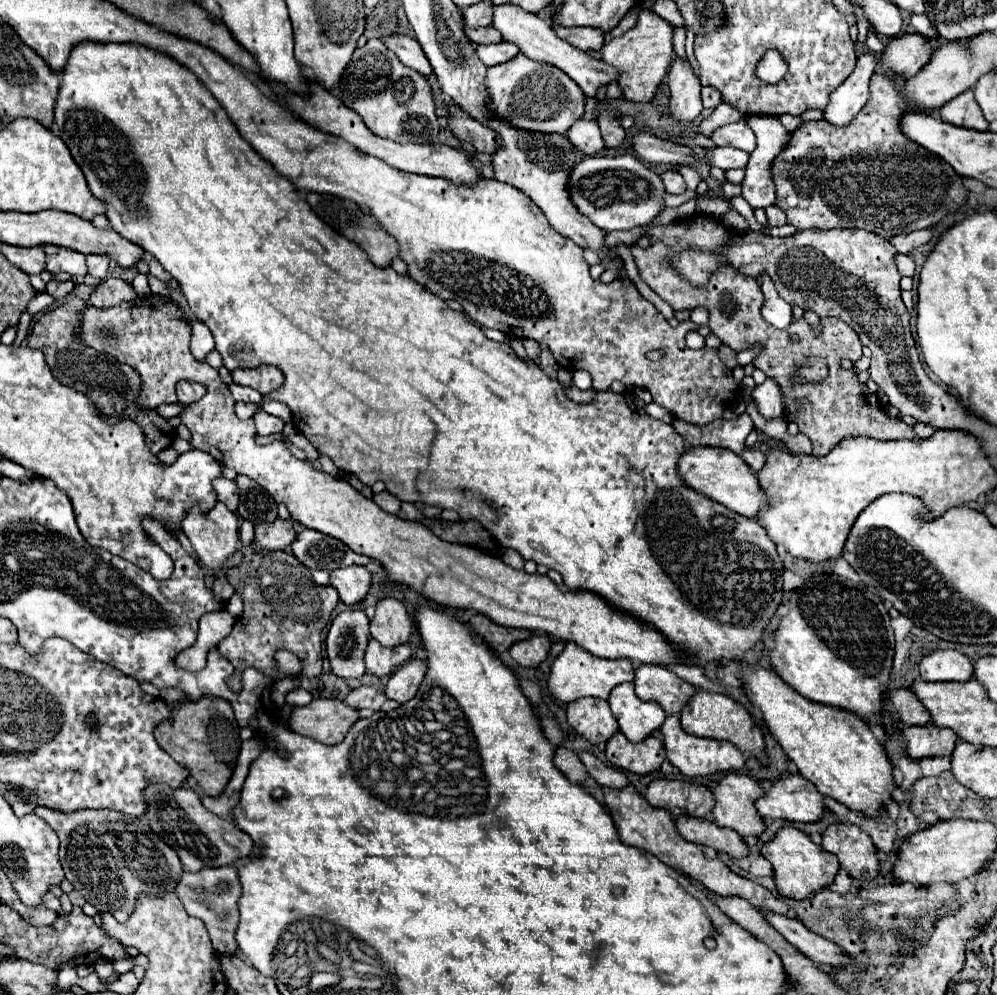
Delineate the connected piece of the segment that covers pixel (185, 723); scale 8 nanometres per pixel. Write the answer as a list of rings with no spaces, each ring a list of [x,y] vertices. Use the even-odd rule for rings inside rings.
[[[203,696],[195,702],[183,700],[171,710],[169,720],[163,720],[155,726],[155,740],[171,758],[189,768],[189,774],[203,790],[207,790],[205,794],[209,796],[223,792],[241,748],[239,726],[233,716],[233,708],[227,700],[215,696]]]

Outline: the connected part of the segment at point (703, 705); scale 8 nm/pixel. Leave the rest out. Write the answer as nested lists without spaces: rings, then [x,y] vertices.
[[[703,690],[695,692],[689,704],[685,704],[685,708],[681,710],[681,724],[685,732],[693,732],[695,736],[703,736],[703,738],[733,742],[747,756],[755,756],[761,762],[767,762],[763,734],[759,726],[753,722],[749,712],[727,694],[715,694],[715,692],[703,692]]]

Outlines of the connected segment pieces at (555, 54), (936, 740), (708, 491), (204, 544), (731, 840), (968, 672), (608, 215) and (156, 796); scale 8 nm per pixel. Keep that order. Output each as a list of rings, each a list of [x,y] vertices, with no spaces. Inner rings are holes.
[[[493,4],[493,26],[503,34],[507,42],[513,42],[519,46],[519,50],[529,56],[535,62],[551,64],[559,70],[563,70],[569,78],[573,78],[579,88],[585,92],[587,98],[595,98],[597,88],[603,84],[609,84],[611,80],[617,80],[617,70],[607,66],[601,60],[589,58],[583,50],[573,48],[569,42],[557,38],[557,34],[551,28],[551,22],[541,20],[537,14],[525,14],[521,8],[511,4]]]
[[[909,726],[903,728],[905,738],[905,754],[909,758],[933,758],[933,756],[949,756],[955,748],[957,734],[949,728],[929,726]]]
[[[689,448],[679,456],[677,472],[687,488],[723,504],[741,516],[755,518],[759,508],[767,502],[767,496],[759,490],[755,472],[735,452],[723,448]]]
[[[217,502],[215,508],[209,510],[207,514],[191,510],[185,516],[181,526],[183,526],[185,536],[191,540],[193,548],[195,548],[195,552],[199,556],[199,564],[205,568],[207,574],[217,578],[225,570],[225,562],[229,558],[233,558],[233,554],[237,550],[237,542],[239,542],[239,520],[237,520],[237,514],[231,512],[225,504]]]
[[[681,814],[675,820],[675,828],[685,840],[711,846],[717,852],[727,852],[735,858],[743,858],[749,852],[745,840],[735,830],[719,828],[715,822],[709,822],[703,818],[693,818],[693,816]]]
[[[935,650],[919,662],[919,672],[925,682],[967,682],[973,676],[973,664],[957,650]]]
[[[631,154],[593,156],[581,160],[569,174],[569,194],[573,204],[577,204],[577,210],[605,232],[631,230],[635,226],[649,224],[665,206],[663,204],[665,188],[661,176]]]
[[[149,784],[149,788],[145,788],[143,792],[145,796],[145,804],[147,804],[147,812],[145,818],[151,826],[151,830],[161,836],[161,840],[165,840],[165,844],[169,844],[175,852],[179,852],[179,860],[183,864],[183,870],[189,872],[199,872],[203,868],[219,868],[219,866],[229,866],[239,858],[249,858],[253,854],[253,840],[239,830],[231,820],[213,816],[213,812],[209,812],[199,796],[189,790],[189,788],[169,788],[167,784]]]

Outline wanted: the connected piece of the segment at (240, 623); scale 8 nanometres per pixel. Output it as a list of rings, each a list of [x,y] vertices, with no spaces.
[[[253,542],[243,548],[243,560],[229,572],[227,580],[241,596],[245,610],[235,620],[231,634],[219,642],[219,654],[227,658],[239,672],[251,666],[273,680],[281,680],[287,676],[279,672],[275,652],[289,650],[301,660],[299,676],[319,676],[321,630],[329,622],[331,612],[339,602],[337,590],[333,586],[315,584],[309,568],[305,568],[305,564],[301,564],[291,552],[257,552]]]

